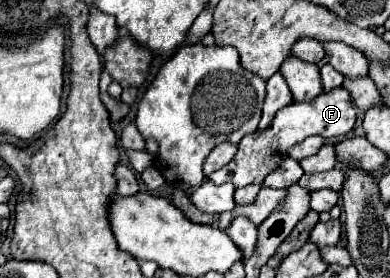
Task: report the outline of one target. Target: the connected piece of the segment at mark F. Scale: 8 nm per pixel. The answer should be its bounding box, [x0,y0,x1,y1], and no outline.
[208,87,356,187]

